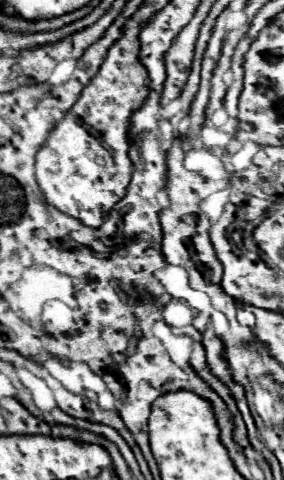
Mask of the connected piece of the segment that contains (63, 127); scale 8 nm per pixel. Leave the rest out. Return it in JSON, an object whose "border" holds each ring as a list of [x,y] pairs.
{"border":[[[126,24],[126,26],[130,28],[124,32],[124,36],[120,36],[110,46],[98,74],[82,90],[76,104],[50,130],[50,136],[46,138],[46,142],[36,154],[36,180],[44,200],[56,210],[60,210],[62,214],[80,220],[88,228],[100,228],[100,224],[106,220],[106,214],[112,210],[112,206],[118,200],[122,200],[126,194],[132,176],[132,162],[128,158],[128,116],[142,106],[150,86],[148,72],[138,62],[138,48],[140,48],[138,30],[136,30],[138,26],[134,24]]]}

